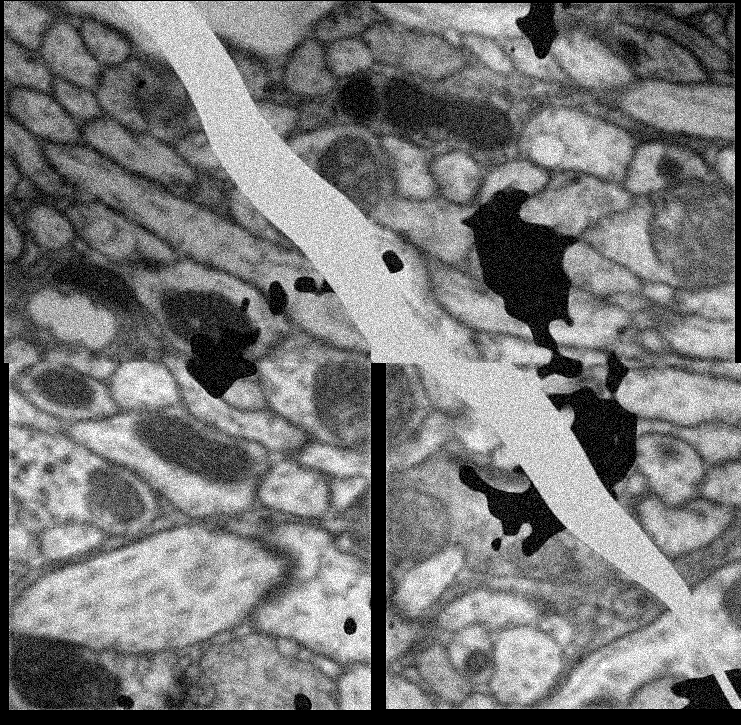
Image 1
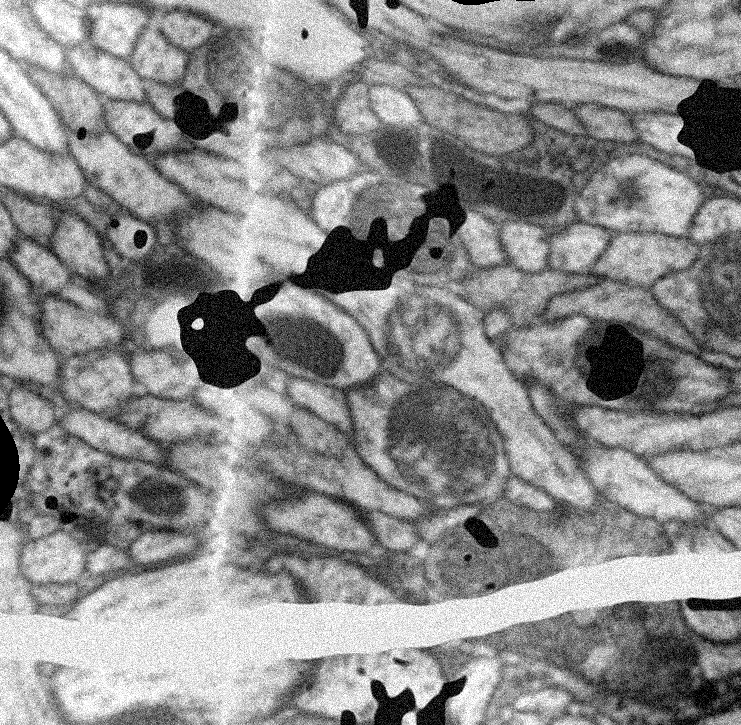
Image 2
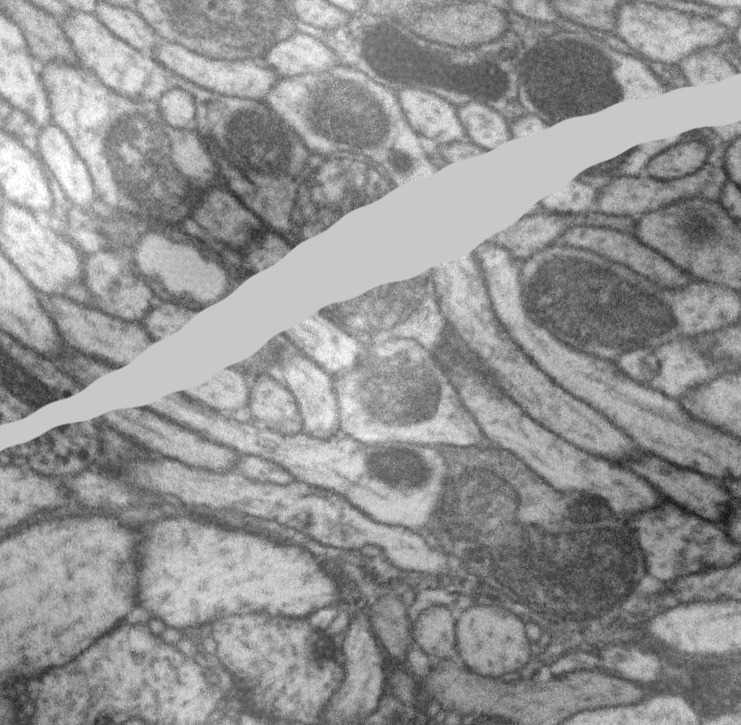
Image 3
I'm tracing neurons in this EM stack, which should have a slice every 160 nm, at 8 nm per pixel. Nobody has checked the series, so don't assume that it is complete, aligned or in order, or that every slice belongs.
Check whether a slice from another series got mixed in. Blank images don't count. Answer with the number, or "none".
none

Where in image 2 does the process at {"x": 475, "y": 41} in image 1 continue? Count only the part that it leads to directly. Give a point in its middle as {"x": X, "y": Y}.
{"x": 554, "y": 115}

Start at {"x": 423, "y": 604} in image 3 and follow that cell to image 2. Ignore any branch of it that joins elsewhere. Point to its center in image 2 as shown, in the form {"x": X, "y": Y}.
{"x": 549, "y": 702}

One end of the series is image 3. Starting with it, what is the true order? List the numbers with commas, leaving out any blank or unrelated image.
3, 2, 1

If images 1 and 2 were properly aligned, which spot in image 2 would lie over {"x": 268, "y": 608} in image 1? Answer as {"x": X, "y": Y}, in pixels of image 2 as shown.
{"x": 346, "y": 690}

